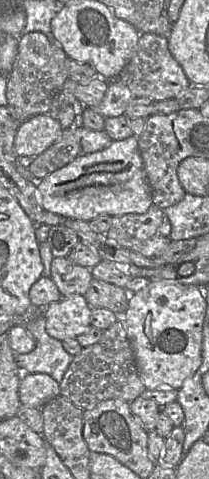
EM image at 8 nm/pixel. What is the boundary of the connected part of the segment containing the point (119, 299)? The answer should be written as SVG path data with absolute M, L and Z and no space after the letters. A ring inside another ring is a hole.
M93 278L85 299L91 307L109 309L122 318L128 308L129 295L122 287Z

